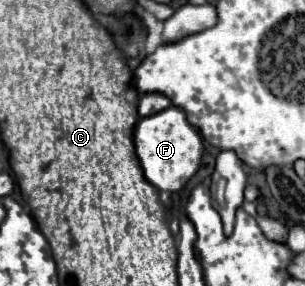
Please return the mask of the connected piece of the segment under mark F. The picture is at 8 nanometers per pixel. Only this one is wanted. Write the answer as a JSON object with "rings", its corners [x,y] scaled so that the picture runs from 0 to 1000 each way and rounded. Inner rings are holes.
{"rings":[[[554,371],[521,399],[462,413],[436,455],[436,497],[475,622],[515,664],[548,664],[548,671],[587,671],[620,636],[620,622],[646,601],[659,545],[672,531],[652,462],[607,420],[600,385],[587,385],[580,371]]]}

